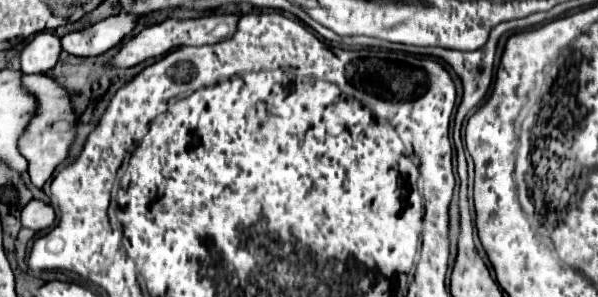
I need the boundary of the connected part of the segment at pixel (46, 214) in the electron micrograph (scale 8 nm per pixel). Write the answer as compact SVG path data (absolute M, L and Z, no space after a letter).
M31 200L21 212L21 224L31 230L45 230L55 222L55 210L43 200Z

